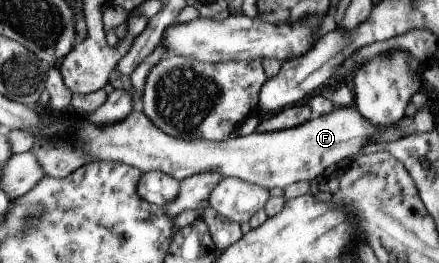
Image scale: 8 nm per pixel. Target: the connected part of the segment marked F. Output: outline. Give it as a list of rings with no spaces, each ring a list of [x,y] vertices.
[[[355,107],[336,108],[335,111],[318,118],[312,118],[304,124],[294,128],[287,128],[276,132],[259,133],[253,132],[248,136],[230,136],[222,142],[210,142],[201,138],[185,139],[174,138],[160,129],[157,129],[145,117],[143,112],[132,111],[130,115],[112,126],[94,126],[88,121],[83,121],[84,128],[73,125],[71,133],[66,138],[55,138],[54,140],[43,140],[36,142],[32,151],[37,156],[46,175],[59,179],[66,178],[76,169],[85,164],[111,160],[137,168],[140,172],[152,172],[159,170],[161,173],[182,181],[195,174],[211,172],[220,176],[233,176],[243,181],[257,184],[258,186],[271,190],[275,187],[286,188],[294,183],[312,182],[317,179],[328,167],[340,161],[355,157],[371,141],[371,137],[382,130],[376,130]]]

